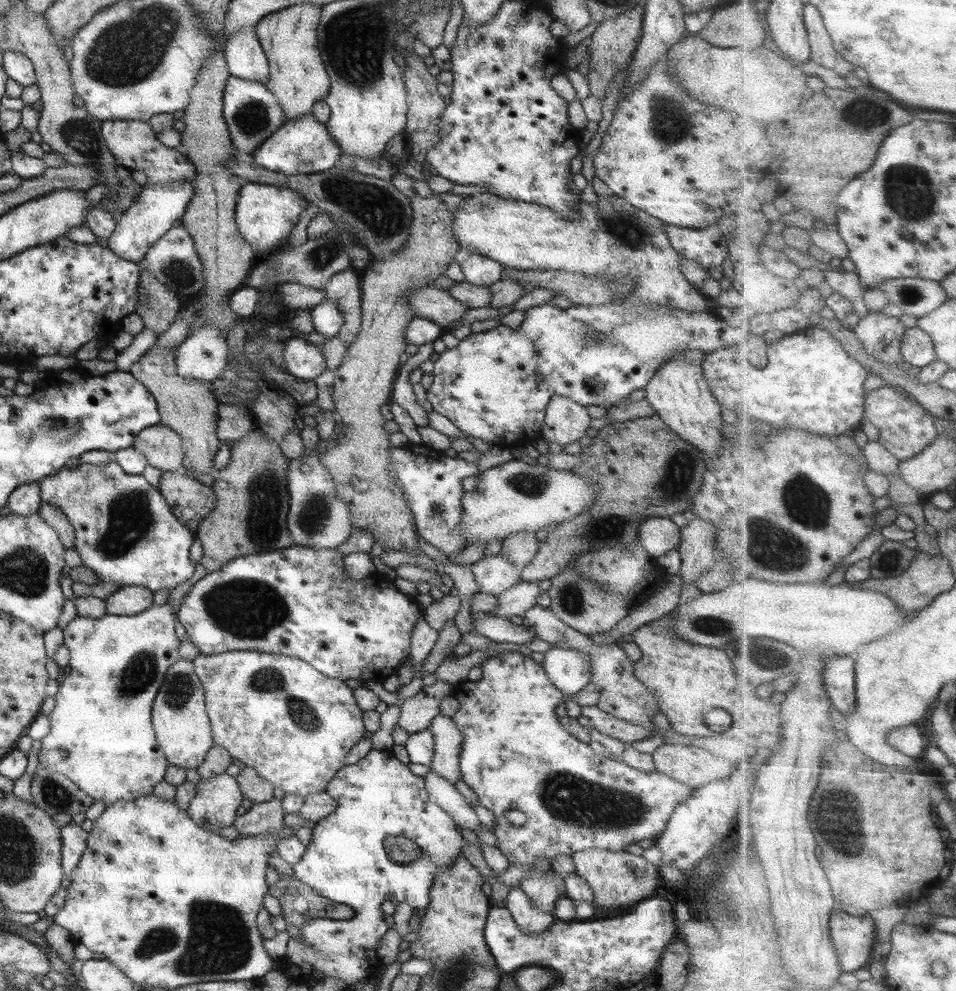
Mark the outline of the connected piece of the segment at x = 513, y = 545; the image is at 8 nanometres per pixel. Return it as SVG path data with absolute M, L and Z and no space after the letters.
M518 531L504 537L500 555L522 568L530 564L538 548L540 548L540 543L538 543L536 532Z

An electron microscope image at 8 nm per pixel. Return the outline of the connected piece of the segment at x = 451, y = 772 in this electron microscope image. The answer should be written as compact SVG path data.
M438 714L429 726L435 739L431 770L452 784L461 779L459 753L463 737L457 727L450 717L442 714Z

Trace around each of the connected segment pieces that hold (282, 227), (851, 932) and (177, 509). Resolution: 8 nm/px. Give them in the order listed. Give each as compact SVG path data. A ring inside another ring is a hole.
M244 182L239 191L239 198L235 207L235 222L239 234L256 251L271 254L277 250L281 242L291 236L297 226L300 216L309 206L299 193L291 189L277 188L270 184L254 184Z
M837 907L830 923L844 971L855 973L868 967L879 937L877 920L870 913L855 916Z
M162 471L157 489L172 508L174 516L193 531L216 505L216 494L212 487L182 471Z

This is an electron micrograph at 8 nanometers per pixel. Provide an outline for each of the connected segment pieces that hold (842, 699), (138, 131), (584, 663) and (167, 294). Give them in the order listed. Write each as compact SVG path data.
M830 655L824 658L825 686L836 708L852 715L859 708L856 656Z
M102 120L101 121L101 134L104 138L108 150L116 159L119 166L127 168L133 172L144 172L148 179L147 184L172 184L172 182L188 182L193 180L198 174L196 166L188 160L188 157L181 151L180 148L171 148L165 146L156 137L157 132L152 129L147 122L139 120Z
M550 648L541 662L552 685L573 697L591 683L590 656L574 648Z
M142 266L140 282L138 282L138 304L135 313L142 318L144 327L156 337L160 337L175 322L183 302L176 296L176 292L162 282L158 282L154 275L150 275Z

